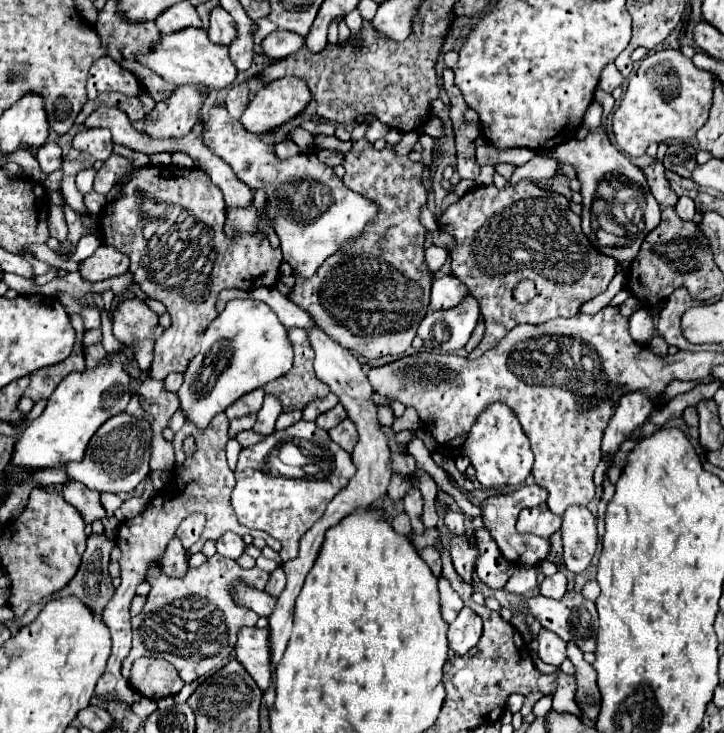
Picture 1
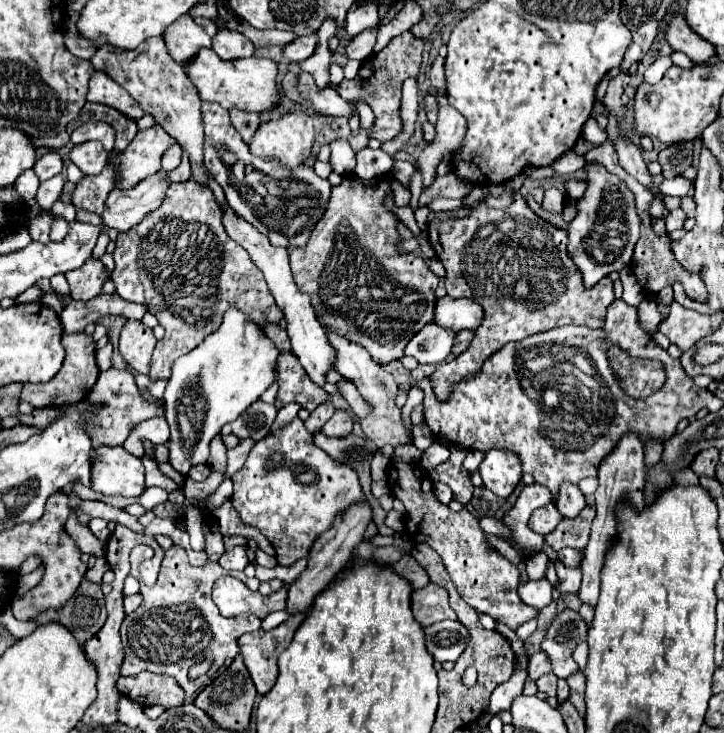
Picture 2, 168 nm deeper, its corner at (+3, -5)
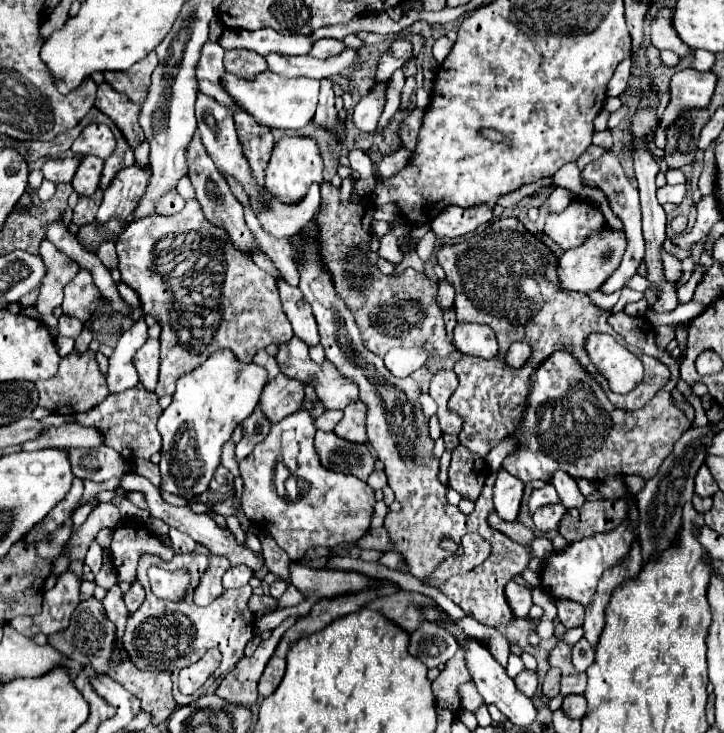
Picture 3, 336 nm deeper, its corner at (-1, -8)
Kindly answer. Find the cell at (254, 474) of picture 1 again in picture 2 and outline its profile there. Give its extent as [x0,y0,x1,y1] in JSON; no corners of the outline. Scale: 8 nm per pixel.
[231,417,363,567]

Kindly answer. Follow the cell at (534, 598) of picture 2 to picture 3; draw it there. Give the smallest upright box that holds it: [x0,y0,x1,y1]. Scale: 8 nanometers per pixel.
[505,580,533,618]

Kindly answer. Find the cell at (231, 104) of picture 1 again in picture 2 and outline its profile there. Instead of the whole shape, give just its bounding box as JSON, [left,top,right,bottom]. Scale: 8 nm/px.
[229,109,261,143]

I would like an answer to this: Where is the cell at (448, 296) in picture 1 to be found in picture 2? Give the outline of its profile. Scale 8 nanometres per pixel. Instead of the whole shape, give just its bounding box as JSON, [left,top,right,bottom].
[435,297,483,333]

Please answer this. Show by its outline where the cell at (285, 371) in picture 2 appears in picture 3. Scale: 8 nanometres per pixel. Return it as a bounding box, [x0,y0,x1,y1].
[261,374,305,422]

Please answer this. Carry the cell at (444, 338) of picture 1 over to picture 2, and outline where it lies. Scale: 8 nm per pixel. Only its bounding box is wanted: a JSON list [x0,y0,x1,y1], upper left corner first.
[403,325,453,365]

